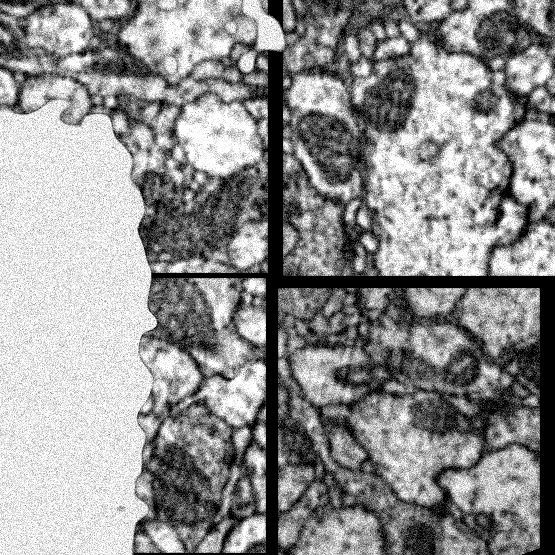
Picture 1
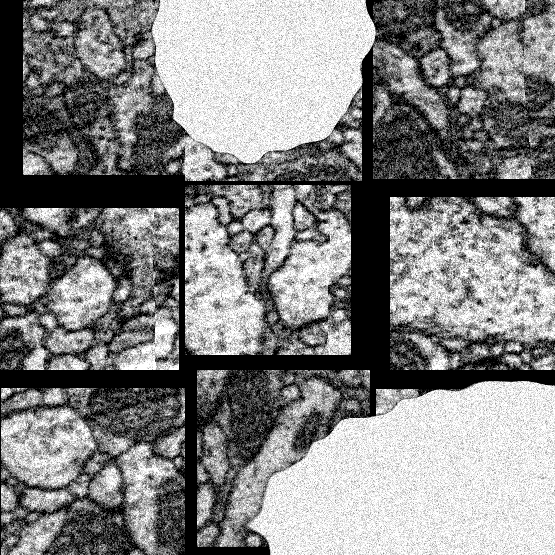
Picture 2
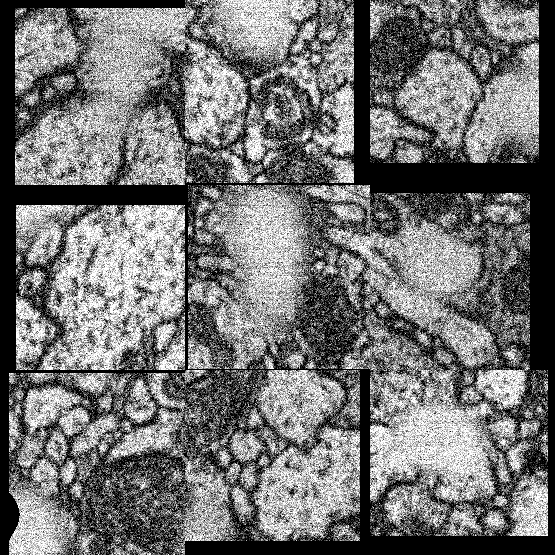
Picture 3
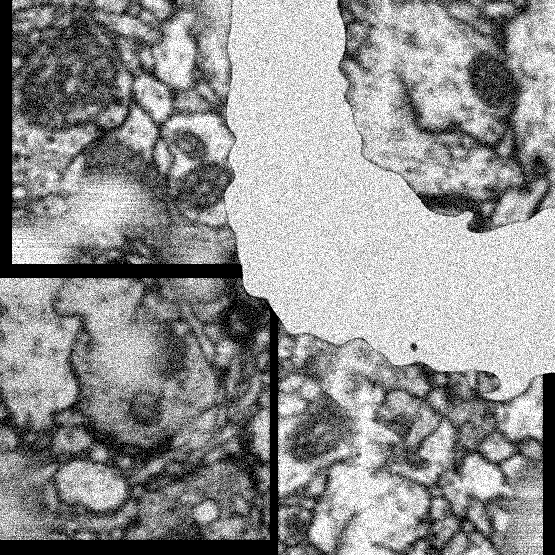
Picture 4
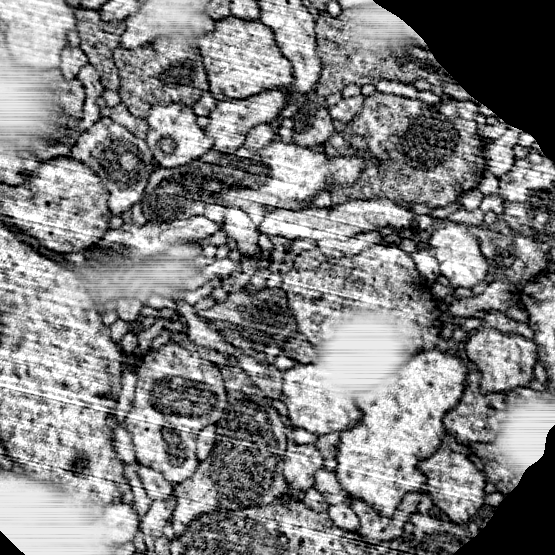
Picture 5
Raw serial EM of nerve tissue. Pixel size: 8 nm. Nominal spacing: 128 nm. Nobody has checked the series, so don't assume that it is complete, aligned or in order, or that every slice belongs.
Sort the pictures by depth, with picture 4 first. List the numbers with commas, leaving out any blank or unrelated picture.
4, 5, 3, 2, 1

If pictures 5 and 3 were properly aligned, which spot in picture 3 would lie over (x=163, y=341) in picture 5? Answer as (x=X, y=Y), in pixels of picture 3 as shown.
(x=227, y=275)

